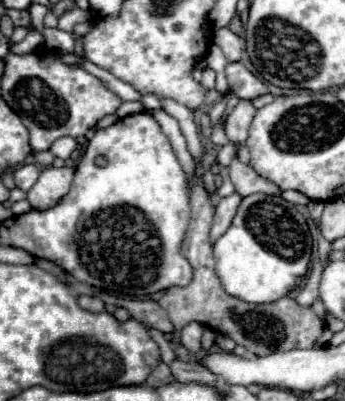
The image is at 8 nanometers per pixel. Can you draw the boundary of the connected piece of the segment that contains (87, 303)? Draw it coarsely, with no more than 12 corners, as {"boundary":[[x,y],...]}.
{"boundary":[[77,296],[81,308],[89,312],[103,312],[105,306],[99,298]]}

